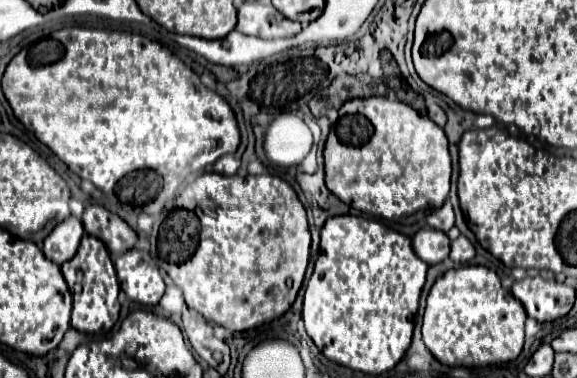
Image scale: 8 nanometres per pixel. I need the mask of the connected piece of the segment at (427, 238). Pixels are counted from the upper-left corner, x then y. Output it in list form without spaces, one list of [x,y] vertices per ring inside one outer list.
[[[423,227],[413,237],[413,249],[419,255],[419,259],[425,261],[427,265],[441,263],[449,255],[449,245],[451,245],[449,237],[431,227]]]

